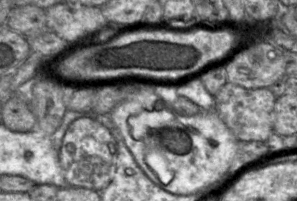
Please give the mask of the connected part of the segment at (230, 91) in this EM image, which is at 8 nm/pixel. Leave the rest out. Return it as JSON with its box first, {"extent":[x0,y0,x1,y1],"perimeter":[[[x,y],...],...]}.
{"extent":[215,82,276,142],"perimeter":[[[227,82],[215,95],[215,111],[239,142],[265,142],[273,133],[273,110],[276,99],[267,87],[249,89]]]}

